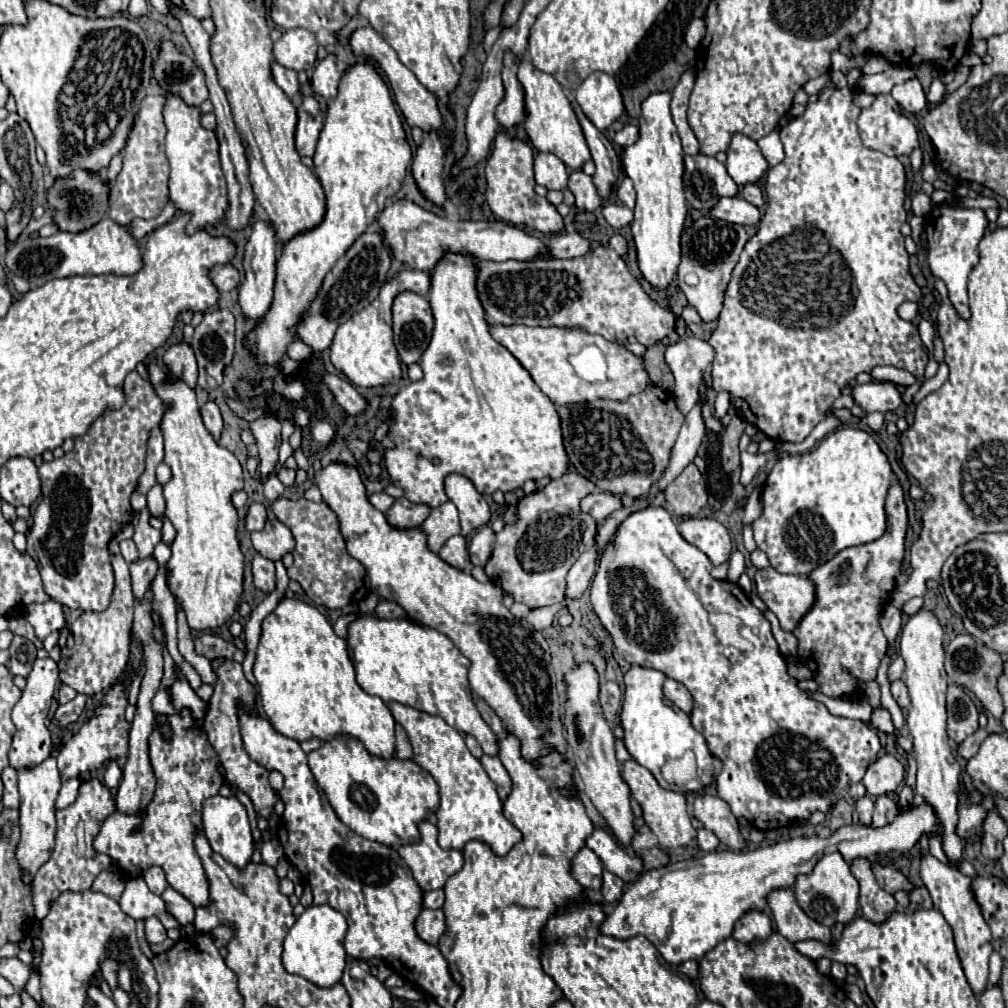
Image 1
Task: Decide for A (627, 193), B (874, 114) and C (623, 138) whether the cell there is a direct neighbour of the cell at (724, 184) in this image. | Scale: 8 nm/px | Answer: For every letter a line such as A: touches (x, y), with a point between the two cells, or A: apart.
A: apart
B: apart
C: apart

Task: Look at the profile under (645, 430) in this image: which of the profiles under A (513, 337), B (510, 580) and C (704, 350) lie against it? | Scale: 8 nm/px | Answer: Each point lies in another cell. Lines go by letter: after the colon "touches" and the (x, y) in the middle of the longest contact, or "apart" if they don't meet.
A: touches (604, 398)
B: touches (587, 478)
C: touches (676, 405)

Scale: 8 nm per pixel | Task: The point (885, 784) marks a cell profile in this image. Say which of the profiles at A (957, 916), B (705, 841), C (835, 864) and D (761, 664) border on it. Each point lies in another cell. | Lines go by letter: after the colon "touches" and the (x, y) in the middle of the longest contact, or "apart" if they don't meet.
A: apart
B: apart
C: apart
D: touches (866, 768)

